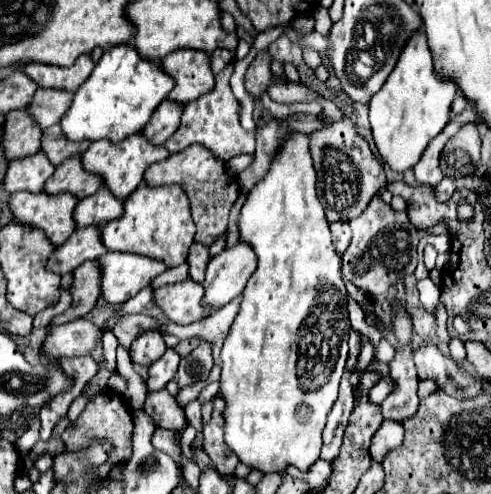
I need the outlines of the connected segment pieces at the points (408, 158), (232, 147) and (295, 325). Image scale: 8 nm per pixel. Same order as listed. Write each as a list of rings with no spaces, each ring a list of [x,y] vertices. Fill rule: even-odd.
[[[424,31],[414,33],[408,45],[402,49],[396,69],[368,103],[372,139],[380,159],[388,163],[392,171],[404,173],[420,161],[428,143],[446,127],[450,119],[450,105],[456,93],[458,89],[452,83],[440,81],[434,75],[434,61]]]
[[[216,49],[210,53],[210,67],[212,67],[214,81],[216,81],[214,89],[198,97],[196,101],[190,101],[188,105],[184,105],[180,127],[164,143],[164,147],[170,153],[176,153],[176,151],[184,151],[186,147],[198,143],[198,145],[204,145],[220,161],[228,161],[240,153],[254,153],[254,133],[242,129],[240,119],[238,119],[240,103],[230,89],[230,75],[234,71],[234,55],[226,49]]]
[[[288,131],[288,135],[284,137],[284,141],[278,145],[272,165],[268,169],[268,173],[250,189],[244,207],[238,215],[238,229],[240,229],[240,241],[248,243],[252,247],[252,251],[258,257],[258,267],[256,271],[250,275],[248,285],[242,293],[242,303],[240,303],[240,311],[230,327],[230,333],[224,341],[222,347],[222,397],[226,399],[226,409],[224,409],[224,439],[226,445],[240,457],[242,463],[250,465],[252,469],[260,469],[264,473],[280,473],[282,477],[286,477],[286,465],[294,465],[298,469],[308,469],[320,455],[320,447],[322,447],[322,429],[326,425],[326,411],[330,413],[336,397],[338,397],[338,383],[340,377],[346,369],[346,359],[348,359],[348,333],[350,333],[350,321],[348,321],[348,295],[346,295],[346,287],[344,281],[340,277],[340,255],[334,251],[332,245],[332,235],[328,229],[328,221],[326,221],[326,213],[322,203],[318,201],[316,195],[316,169],[312,163],[312,155],[310,155],[310,139],[308,133],[300,133],[300,131]],[[300,347],[312,347],[312,369],[302,369],[300,371]]]

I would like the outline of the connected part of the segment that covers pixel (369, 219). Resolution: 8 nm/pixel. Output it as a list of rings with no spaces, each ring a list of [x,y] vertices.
[[[374,197],[360,217],[350,221],[352,241],[342,255],[342,275],[356,287],[370,291],[372,295],[386,293],[388,287],[416,269],[416,245],[428,233],[446,233],[442,225],[430,227],[426,231],[416,229],[404,211],[394,211],[384,205],[382,197]]]

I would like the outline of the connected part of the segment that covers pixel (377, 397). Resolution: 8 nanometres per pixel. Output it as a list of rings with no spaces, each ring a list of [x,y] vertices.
[[[382,377],[372,389],[370,389],[370,395],[368,395],[368,401],[372,401],[372,403],[378,403],[380,405],[380,401],[388,395],[392,391],[392,381],[388,379],[388,377]]]

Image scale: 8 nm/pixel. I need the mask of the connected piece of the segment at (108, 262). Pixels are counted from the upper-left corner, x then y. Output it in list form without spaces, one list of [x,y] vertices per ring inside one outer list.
[[[104,253],[104,257],[98,259],[100,263],[100,289],[102,289],[102,299],[108,305],[122,305],[130,297],[134,297],[138,291],[142,291],[150,281],[164,273],[164,265],[156,265],[156,261],[148,261],[148,257],[128,257],[126,253]]]

